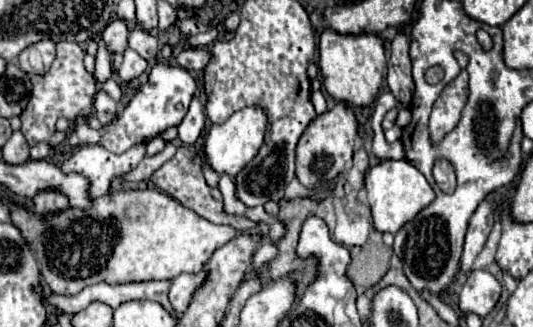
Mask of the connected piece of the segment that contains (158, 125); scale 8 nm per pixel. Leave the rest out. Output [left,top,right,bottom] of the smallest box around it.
[68,64,196,154]

